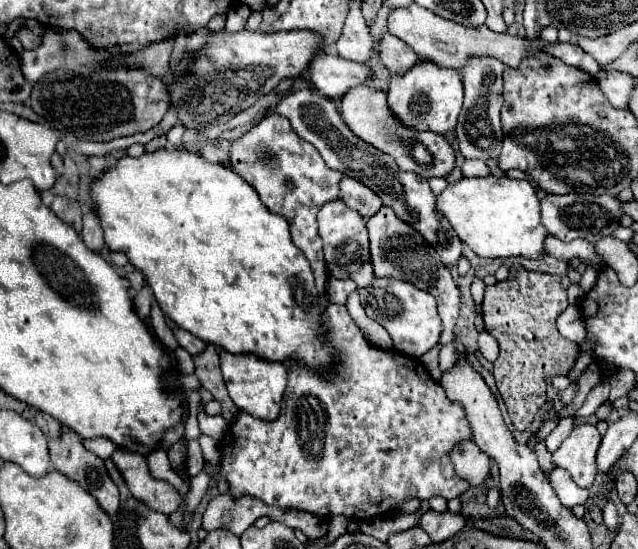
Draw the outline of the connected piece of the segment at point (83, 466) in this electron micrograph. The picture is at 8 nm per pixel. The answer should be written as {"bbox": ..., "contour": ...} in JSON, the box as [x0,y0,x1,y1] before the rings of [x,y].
{"bbox":[50,432,120,516],"contour":[[[74,432],[64,434],[60,440],[50,440],[50,458],[52,458],[52,466],[56,468],[56,472],[62,472],[64,476],[72,478],[72,480],[78,482],[82,488],[86,488],[86,490],[98,500],[98,504],[100,504],[100,508],[102,508],[104,512],[108,512],[110,516],[114,516],[114,514],[118,512],[118,508],[120,508],[118,486],[116,486],[116,484],[112,482],[112,478],[108,476],[108,472],[106,472],[106,468],[104,468],[104,462],[102,462],[96,454],[88,452],[88,450],[82,446],[80,438],[78,438]]]}

